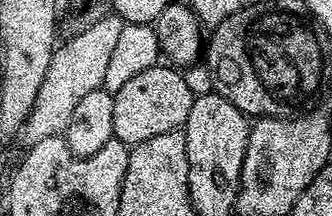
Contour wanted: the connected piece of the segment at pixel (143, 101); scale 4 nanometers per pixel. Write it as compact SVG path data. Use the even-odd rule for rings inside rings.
M157 64L146 68L146 72L138 72L138 76L133 76L127 84L122 84L122 88L118 88L118 92L112 95L113 139L131 148L146 140L154 140L154 136L162 136L162 132L180 130L186 116L190 116L193 97L190 88L186 88L183 73L175 65Z

